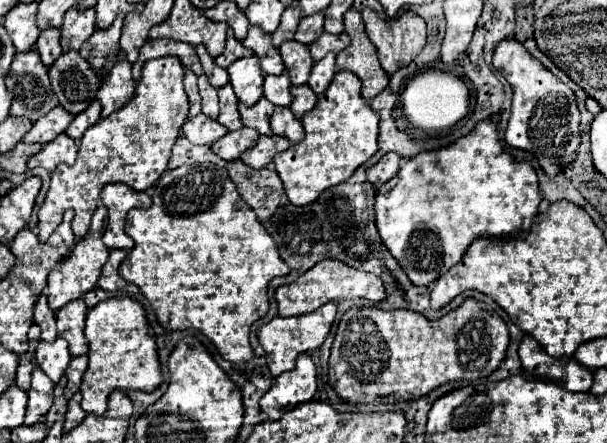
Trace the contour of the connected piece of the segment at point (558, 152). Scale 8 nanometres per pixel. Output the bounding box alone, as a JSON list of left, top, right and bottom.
[494,39,580,177]

